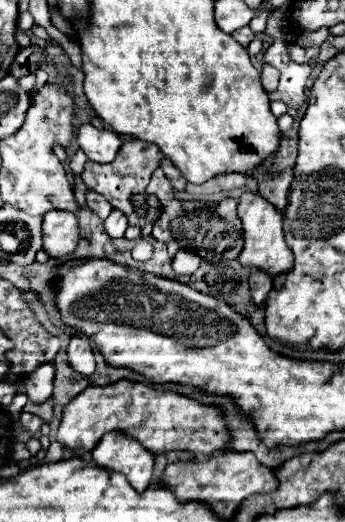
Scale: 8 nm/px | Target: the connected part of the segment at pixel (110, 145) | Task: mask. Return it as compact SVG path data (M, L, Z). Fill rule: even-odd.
M83 124L77 134L77 144L89 160L111 162L121 148L121 138L113 130L99 130L93 124Z

